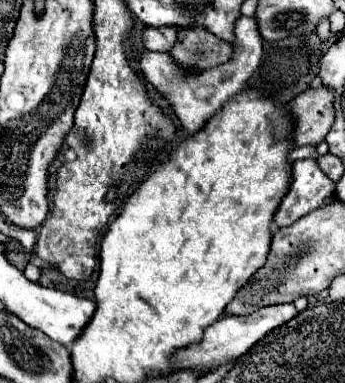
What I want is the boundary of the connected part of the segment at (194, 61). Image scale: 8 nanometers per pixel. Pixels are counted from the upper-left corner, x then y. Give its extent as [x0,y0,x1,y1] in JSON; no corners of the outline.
[172,28,232,70]

